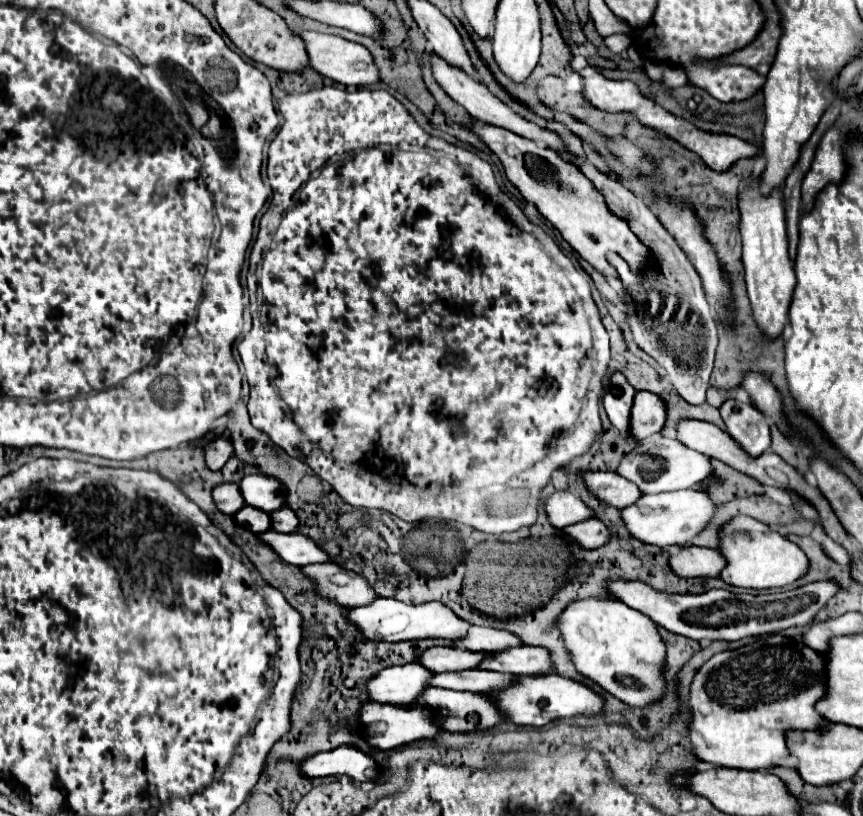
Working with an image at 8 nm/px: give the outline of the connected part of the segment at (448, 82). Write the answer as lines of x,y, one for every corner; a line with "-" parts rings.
430,52
430,64
432,64
432,74
434,74
434,80
440,84
440,88
452,96
452,100
456,100
460,106
464,106
464,110
476,118
476,120
482,120
486,124
492,124
492,126
500,126
500,128
506,128
514,134
520,134
522,138
528,138
528,140
534,140
536,144
540,146
552,146
556,150
560,150
560,138
554,134
554,132
548,132
548,130
542,130
540,126
516,116
506,104
502,104
496,96
492,96
488,92
488,88
484,84
480,84
474,76
468,76
466,72
460,72
460,68
444,62
444,58
436,56
436,52

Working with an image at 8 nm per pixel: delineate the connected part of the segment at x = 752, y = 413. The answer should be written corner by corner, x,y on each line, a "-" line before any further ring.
726,400
720,414
726,424
726,432
748,456
762,456
770,448
770,426
760,410
746,402

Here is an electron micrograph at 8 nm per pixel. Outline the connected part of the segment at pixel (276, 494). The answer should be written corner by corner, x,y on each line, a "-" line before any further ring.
254,474
254,476
244,476
238,482
240,494
244,496
244,502
248,506
254,506
262,512
274,512
278,508
284,506
284,486
272,478
272,476
262,476
262,474

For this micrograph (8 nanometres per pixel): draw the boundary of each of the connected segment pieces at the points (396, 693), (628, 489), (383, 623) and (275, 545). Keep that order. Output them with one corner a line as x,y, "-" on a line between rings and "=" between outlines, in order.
418,662
384,668
366,682
368,702
396,706
410,704
422,694
424,688
428,688
430,678
432,672
422,668
=
582,472
582,482
586,488
604,504
614,506
618,510
626,508
628,504
634,504
642,494
640,490
624,480
622,476
616,476
616,472
=
378,598
372,604
366,606
352,606
346,608
346,620
356,630
360,630
368,640
376,642
404,642
404,640
422,640
422,638
446,638
454,640
458,636
464,636
470,624
462,618
458,618
450,608
446,608
440,602
426,602
420,606
404,604
398,600
=
268,530
268,532
260,532
256,536
258,536
258,540
264,540
264,544
268,544
268,548
272,548
276,552
276,556
280,556
288,564
306,566
306,564
316,564
316,562
328,560
328,554
318,544
314,544
314,540
300,536
298,532
280,534
280,532

